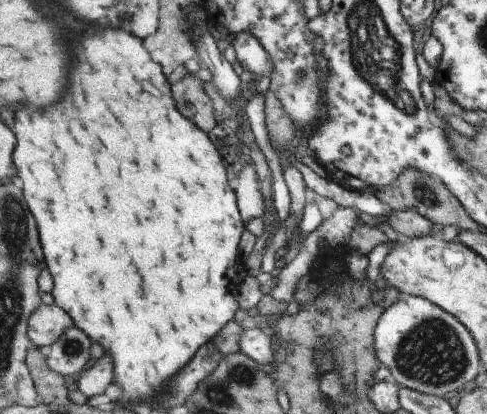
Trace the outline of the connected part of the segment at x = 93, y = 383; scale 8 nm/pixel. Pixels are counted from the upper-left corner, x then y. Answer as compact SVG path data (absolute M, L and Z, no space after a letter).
M105 355L95 367L89 367L82 376L78 377L77 384L86 396L103 395L115 379L115 365L113 357Z

